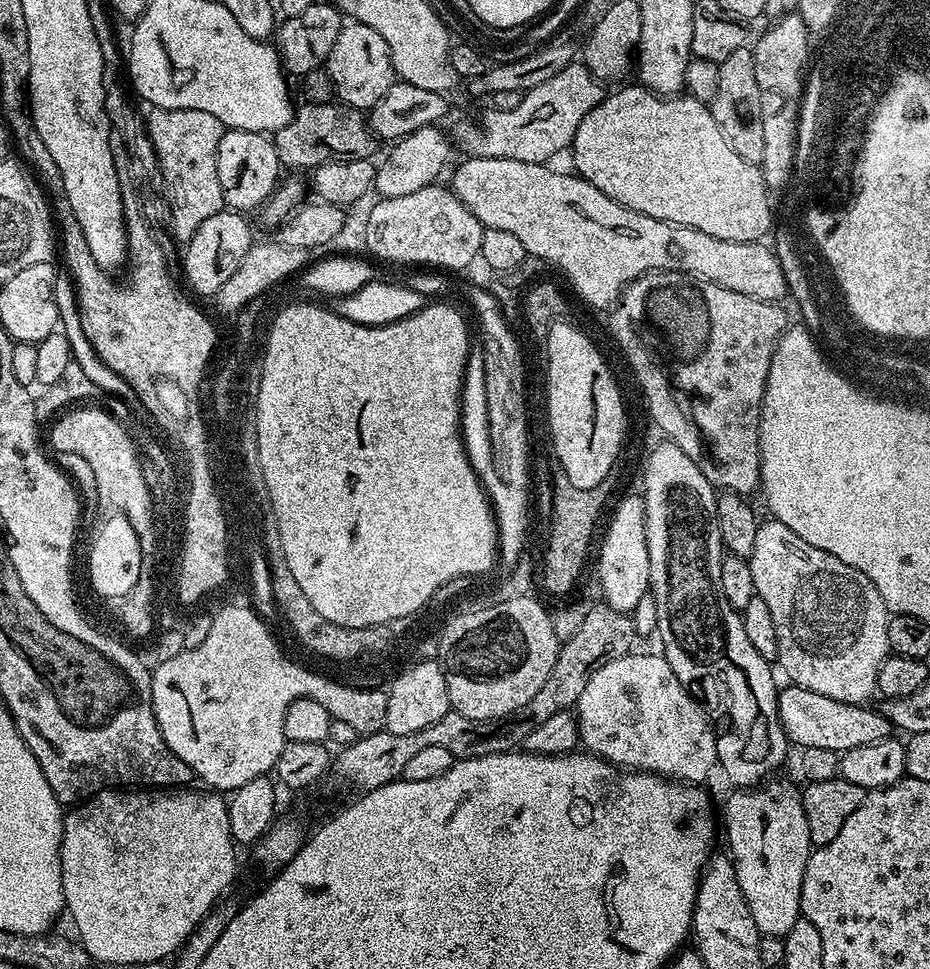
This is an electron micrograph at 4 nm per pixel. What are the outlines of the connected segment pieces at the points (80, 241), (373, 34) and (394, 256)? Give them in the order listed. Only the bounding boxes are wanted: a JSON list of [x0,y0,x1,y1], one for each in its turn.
[[39,170,213,392],[326,22,398,110],[364,182,484,270]]

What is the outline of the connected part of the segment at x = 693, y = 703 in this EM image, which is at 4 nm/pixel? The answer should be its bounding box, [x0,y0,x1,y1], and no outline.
[575,654,717,786]

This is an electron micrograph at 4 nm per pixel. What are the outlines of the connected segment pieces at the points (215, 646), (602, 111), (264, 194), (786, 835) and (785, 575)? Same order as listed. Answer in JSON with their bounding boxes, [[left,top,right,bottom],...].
[[151,604,387,794],[570,86,774,242],[216,128,282,214],[724,778,814,937],[747,518,890,705]]

